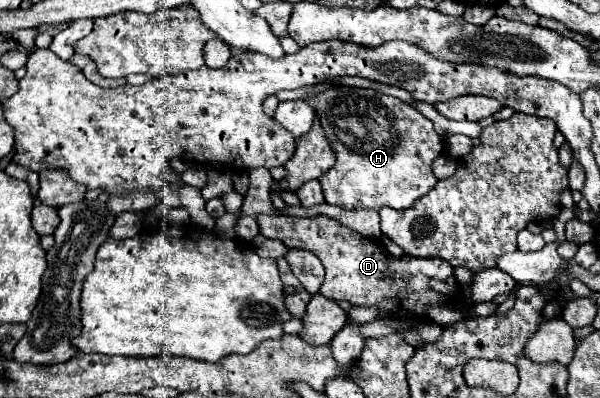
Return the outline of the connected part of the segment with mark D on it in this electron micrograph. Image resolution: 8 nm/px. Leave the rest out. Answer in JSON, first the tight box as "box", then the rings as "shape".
{"box":[256,215,460,321],"shape":[[[256,215],[260,235],[266,239],[278,239],[288,249],[312,251],[326,269],[326,281],[320,293],[334,301],[350,301],[364,307],[380,307],[380,319],[412,319],[424,321],[426,307],[432,303],[456,301],[460,285],[452,275],[452,265],[444,259],[414,259],[414,257],[392,257],[380,241],[362,237],[360,233],[344,227],[340,221],[326,215],[316,217],[288,217],[288,215]]]}

